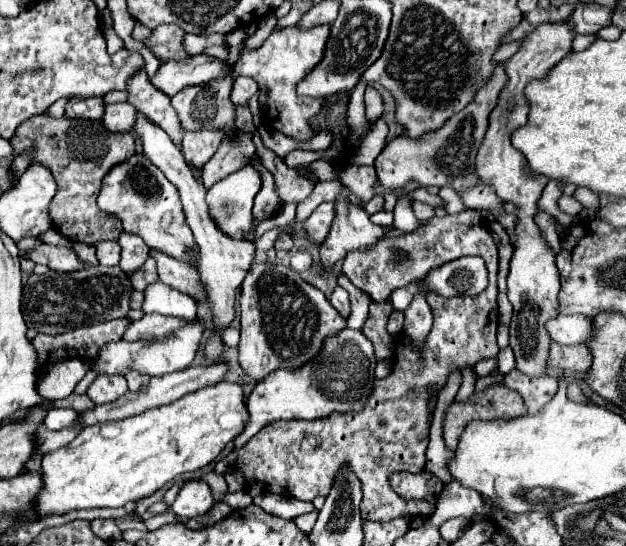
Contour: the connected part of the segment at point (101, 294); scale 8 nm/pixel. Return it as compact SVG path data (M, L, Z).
M91 266L77 272L53 272L49 270L43 276L31 274L23 286L21 312L27 322L27 328L33 328L41 334L63 334L67 330L93 326L99 322L125 318L129 300L133 294L131 280L121 272L119 266Z

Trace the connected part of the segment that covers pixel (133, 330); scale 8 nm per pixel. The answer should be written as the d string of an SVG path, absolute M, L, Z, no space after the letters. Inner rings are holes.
M145 314L141 320L131 322L125 332L125 340L159 340L169 336L171 332L183 328L187 322L183 318L161 316L161 314Z

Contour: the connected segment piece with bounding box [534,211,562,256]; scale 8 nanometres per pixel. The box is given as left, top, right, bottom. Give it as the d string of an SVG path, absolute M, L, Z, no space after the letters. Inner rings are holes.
M540 211L534 217L535 222L539 226L543 238L548 244L553 247L554 253L557 256L561 251L561 238L556 232L556 220L546 212Z

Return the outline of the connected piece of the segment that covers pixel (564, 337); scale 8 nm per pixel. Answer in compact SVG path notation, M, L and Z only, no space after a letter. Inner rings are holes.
M581 314L557 316L557 320L549 322L551 340L559 344L581 344L595 336L593 330L595 330L593 320Z

